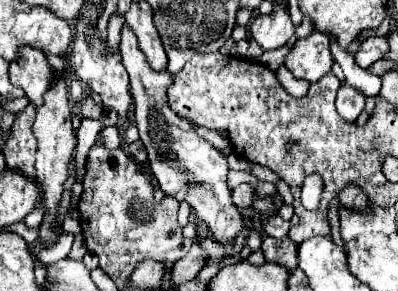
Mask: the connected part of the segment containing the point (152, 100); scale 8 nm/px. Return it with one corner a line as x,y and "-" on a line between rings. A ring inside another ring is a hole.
127,24
121,30
121,56
123,66
129,72
131,84
129,92
135,104
135,124
139,128
139,138
145,144
149,154
149,166
153,178
159,182
161,190
167,196
177,198
179,202
187,200
193,206
193,212
201,222
209,226
215,242
231,246
233,240
243,230
245,222
231,202
231,190
227,188
227,158
221,156
207,140
199,138
193,124
181,116
177,116
167,102
167,86
171,84
171,74
155,72
145,60
143,52
139,52
135,34

